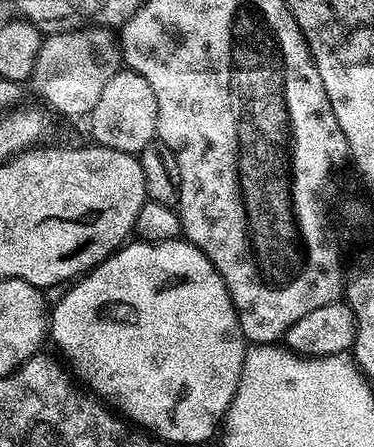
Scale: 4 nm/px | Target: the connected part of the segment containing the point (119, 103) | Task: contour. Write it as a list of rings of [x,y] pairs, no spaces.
[[[121,68],[102,88],[101,99],[92,109],[88,121],[97,145],[114,148],[127,154],[138,154],[156,138],[159,122],[158,104],[151,88],[142,76],[133,70]]]

